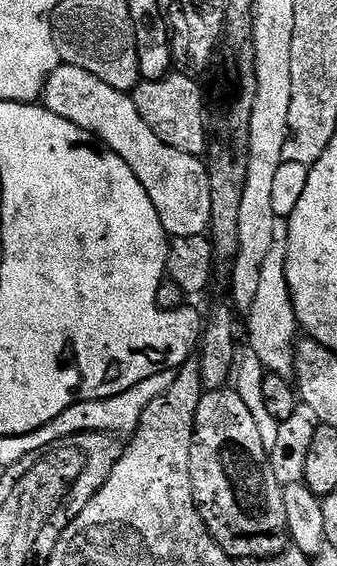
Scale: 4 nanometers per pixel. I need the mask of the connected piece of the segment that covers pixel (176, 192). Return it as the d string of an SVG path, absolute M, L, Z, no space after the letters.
M61 65L47 78L41 103L48 111L57 113L57 117L65 117L73 121L73 125L96 136L103 146L117 153L121 161L137 173L137 181L145 185L145 193L149 193L149 201L153 201L153 209L157 209L157 217L161 217L161 225L165 225L168 236L208 234L211 225L211 172L208 164L203 164L200 156L181 153L181 149L165 145L165 141L145 125L128 92L105 85L101 77L93 77L93 73L85 69Z

